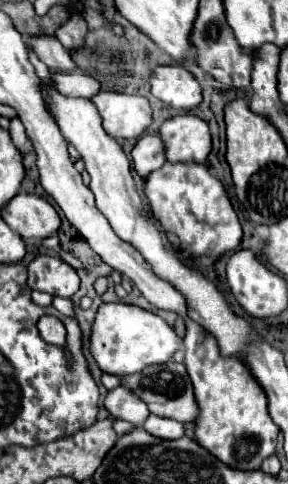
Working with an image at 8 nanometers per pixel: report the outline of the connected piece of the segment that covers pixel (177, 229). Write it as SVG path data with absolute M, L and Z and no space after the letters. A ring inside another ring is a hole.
M164 164L158 170L150 172L146 178L144 194L148 198L150 210L154 218L162 224L164 232L172 232L180 240L180 248L189 250L192 256L222 256L224 252L232 252L238 248L240 238L242 238L242 228L238 222L238 216L220 184L218 178L214 178L206 166L202 164Z

